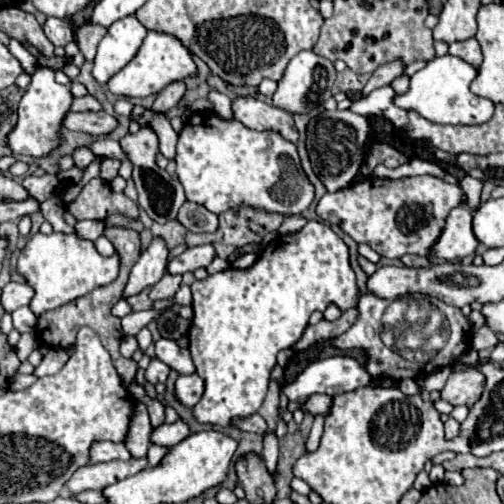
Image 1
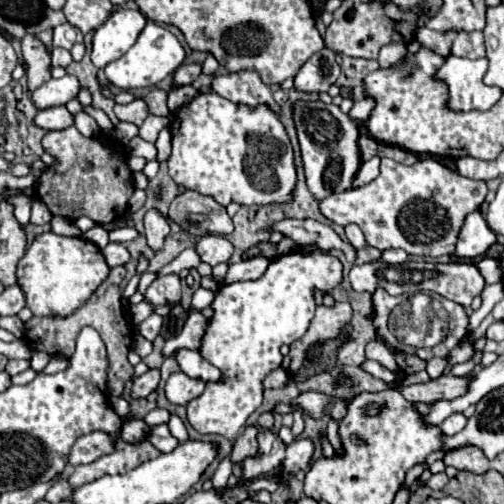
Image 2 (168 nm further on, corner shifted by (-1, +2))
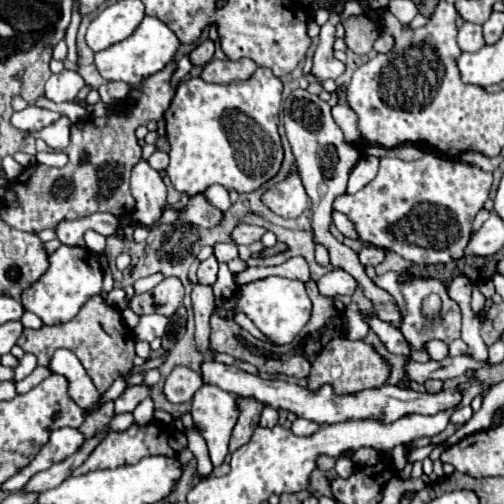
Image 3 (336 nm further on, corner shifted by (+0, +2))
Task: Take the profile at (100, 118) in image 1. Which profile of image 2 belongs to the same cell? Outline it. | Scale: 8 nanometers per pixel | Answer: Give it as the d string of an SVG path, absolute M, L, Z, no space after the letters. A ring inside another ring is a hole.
M61 105L61 107L49 107L37 111L33 123L41 129L53 131L53 129L67 129L73 125L73 115Z

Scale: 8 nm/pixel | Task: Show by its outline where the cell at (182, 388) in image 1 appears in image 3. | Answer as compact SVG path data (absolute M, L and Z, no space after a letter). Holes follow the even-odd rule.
M176 367L164 383L164 395L170 403L186 403L194 397L194 393L202 387L202 377L188 369L188 367Z

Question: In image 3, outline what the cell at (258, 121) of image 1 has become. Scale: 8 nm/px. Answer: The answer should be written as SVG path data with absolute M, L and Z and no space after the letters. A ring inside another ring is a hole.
M212 59L210 63L204 65L202 79L208 83L226 85L230 81L246 81L246 77L252 77L254 69L256 69L256 63L250 59L240 59L240 61Z

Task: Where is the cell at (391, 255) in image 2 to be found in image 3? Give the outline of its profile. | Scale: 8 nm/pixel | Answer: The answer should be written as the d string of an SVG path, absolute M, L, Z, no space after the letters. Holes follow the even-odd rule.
M364 247L364 249L358 253L358 257L360 257L360 263L362 263L362 265L372 265L372 267L376 267L378 263L384 261L384 251L382 251L380 247Z

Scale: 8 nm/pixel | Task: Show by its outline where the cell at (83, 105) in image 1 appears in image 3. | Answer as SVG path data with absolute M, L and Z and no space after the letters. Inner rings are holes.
M64 115L52 127L46 127L40 133L32 133L34 137L42 137L48 147L62 151L70 142L70 119Z

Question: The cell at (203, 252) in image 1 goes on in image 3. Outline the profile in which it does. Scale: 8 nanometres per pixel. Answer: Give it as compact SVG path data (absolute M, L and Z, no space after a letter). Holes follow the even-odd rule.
M216 243L214 245L214 257L220 263L228 263L228 261L232 261L232 259L238 257L238 249L232 243Z

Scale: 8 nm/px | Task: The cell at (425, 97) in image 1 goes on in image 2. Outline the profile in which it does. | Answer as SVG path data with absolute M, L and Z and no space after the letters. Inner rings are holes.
M449 55L445 65L437 71L437 77L449 85L449 105L455 111L487 111L493 107L503 91L499 87L487 87L483 75L487 71L487 59L465 59Z

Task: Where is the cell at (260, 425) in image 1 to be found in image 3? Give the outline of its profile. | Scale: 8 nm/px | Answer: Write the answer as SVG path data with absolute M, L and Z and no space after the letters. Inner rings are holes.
M266 405L266 409L262 411L262 417L260 417L260 425L262 427L274 427L278 423L278 411L270 405Z

